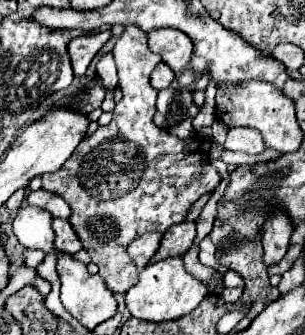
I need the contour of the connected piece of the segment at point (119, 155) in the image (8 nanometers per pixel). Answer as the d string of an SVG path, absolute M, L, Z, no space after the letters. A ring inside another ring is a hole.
M128 25L118 37L112 53L118 67L118 85L124 93L124 97L118 101L118 109L114 109L114 119L110 125L98 127L92 135L84 137L66 165L60 167L54 175L50 173L50 179L42 179L42 189L60 195L70 205L70 223L92 261L100 267L98 275L104 279L106 287L114 293L126 293L138 281L138 269L126 253L128 243L144 233L164 233L170 225L182 223L190 205L200 195L214 191L220 175L208 159L210 141L204 141L198 135L196 139L190 137L188 141L180 141L154 125L152 115L156 89L150 87L150 73L162 59L150 51L146 33L140 31L140 27Z

